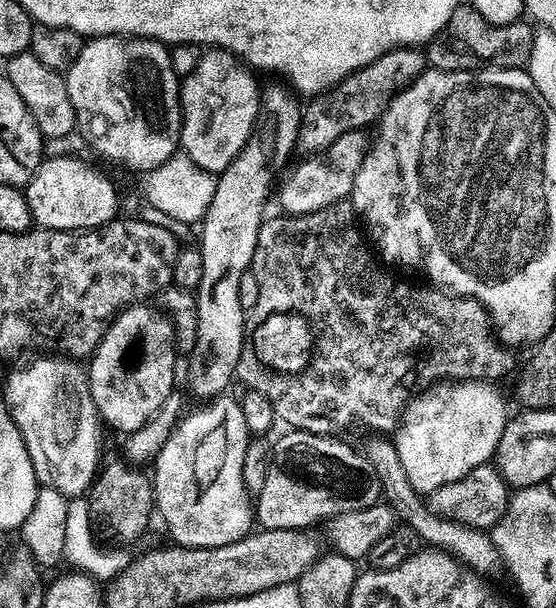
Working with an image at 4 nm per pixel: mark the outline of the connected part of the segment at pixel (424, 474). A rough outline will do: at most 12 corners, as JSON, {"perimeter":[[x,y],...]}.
{"perimeter":[[497,385],[421,395],[394,433],[424,498],[495,457]]}

